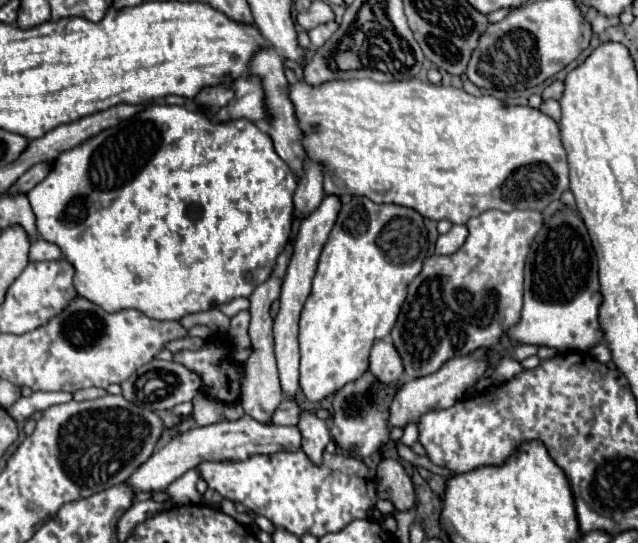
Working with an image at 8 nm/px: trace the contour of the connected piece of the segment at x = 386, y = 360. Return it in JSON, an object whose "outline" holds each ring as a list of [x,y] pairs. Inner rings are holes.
{"outline":[[[389,338],[377,340],[371,348],[371,364],[369,370],[377,376],[377,380],[385,384],[395,384],[403,378],[403,364],[395,344]]]}

